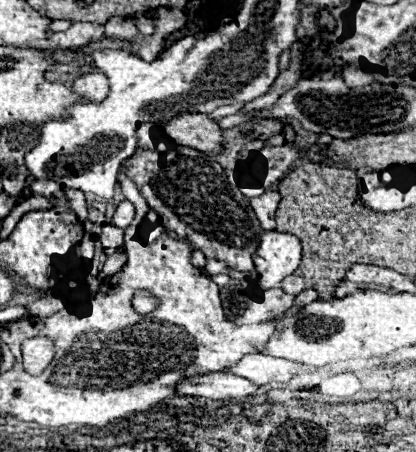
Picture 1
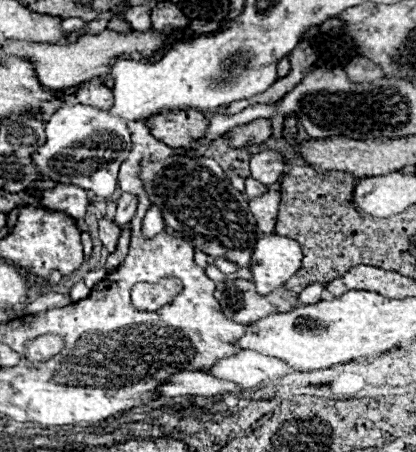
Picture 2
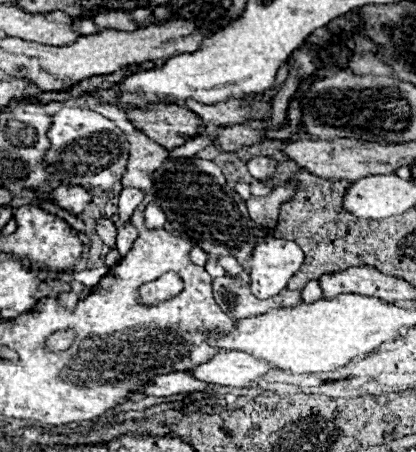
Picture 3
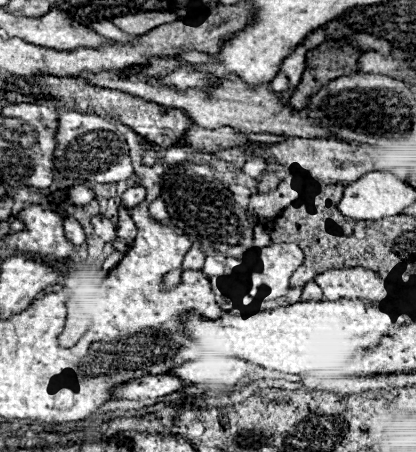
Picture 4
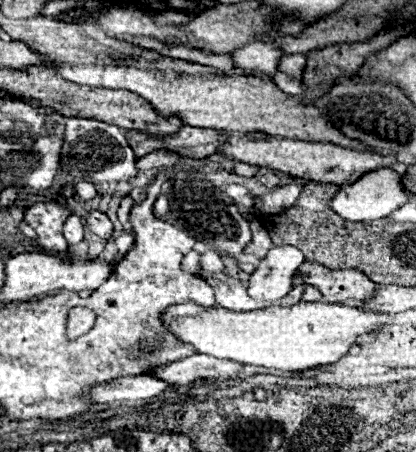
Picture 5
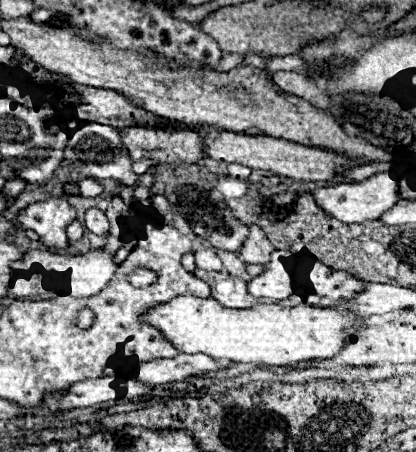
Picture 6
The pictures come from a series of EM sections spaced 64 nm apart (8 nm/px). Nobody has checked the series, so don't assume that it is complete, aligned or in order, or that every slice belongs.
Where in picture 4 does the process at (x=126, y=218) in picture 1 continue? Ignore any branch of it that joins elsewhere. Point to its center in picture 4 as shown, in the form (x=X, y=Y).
(x=132, y=198)

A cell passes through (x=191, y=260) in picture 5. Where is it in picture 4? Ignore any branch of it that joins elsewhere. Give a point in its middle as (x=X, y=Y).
(x=195, y=260)

